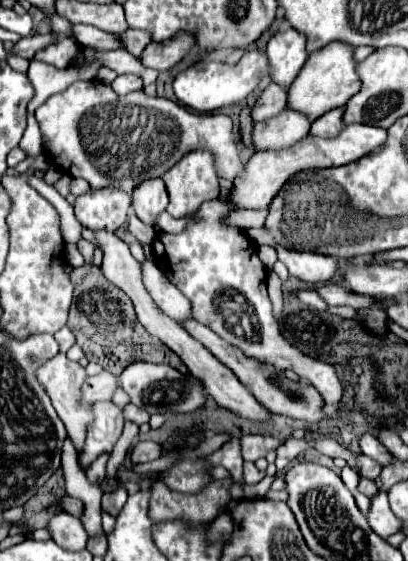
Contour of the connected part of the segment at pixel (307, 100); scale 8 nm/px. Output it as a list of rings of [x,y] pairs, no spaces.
[[[330,42],[328,46],[312,52],[300,76],[288,90],[288,108],[306,114],[310,120],[316,120],[320,114],[344,106],[362,86],[356,66],[358,62],[354,60],[354,48],[346,42]]]

